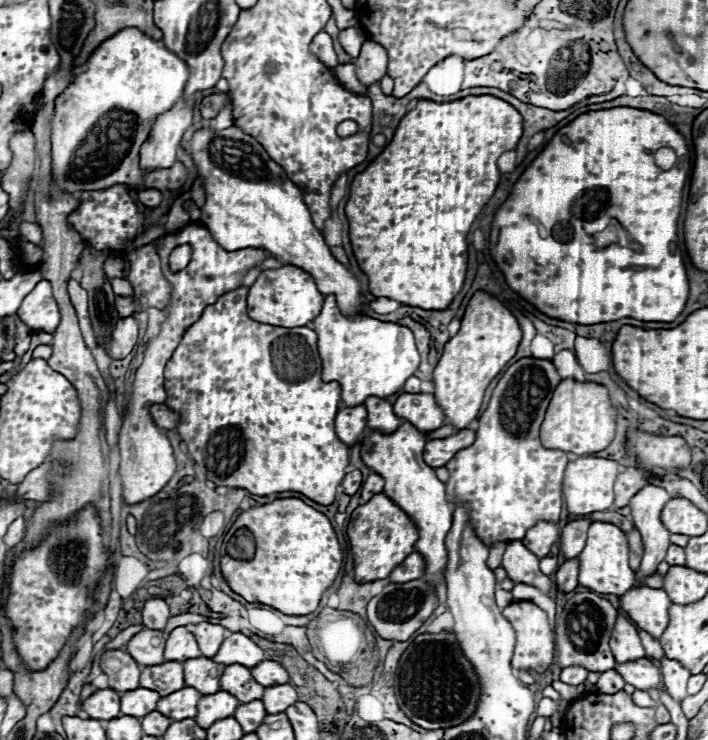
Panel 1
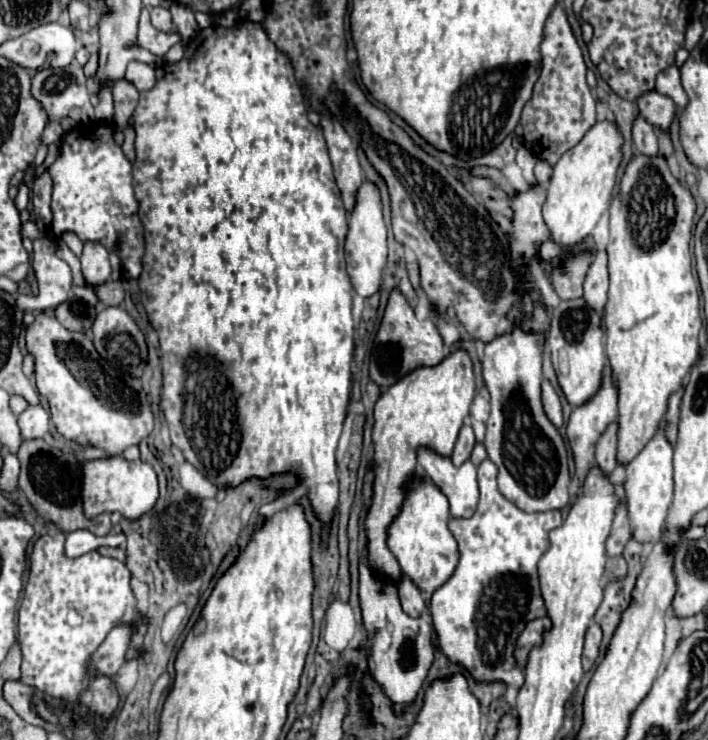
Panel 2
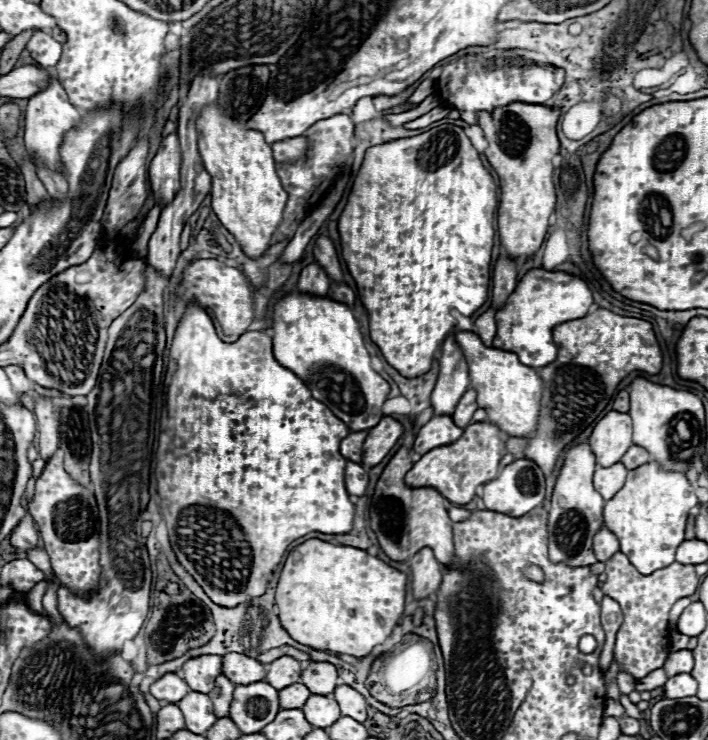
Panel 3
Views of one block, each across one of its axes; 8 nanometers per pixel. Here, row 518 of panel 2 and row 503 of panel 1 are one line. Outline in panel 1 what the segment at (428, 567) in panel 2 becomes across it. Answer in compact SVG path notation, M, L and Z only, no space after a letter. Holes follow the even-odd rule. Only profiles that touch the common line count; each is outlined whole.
M406 422L392 434L370 432L370 436L362 440L362 460L374 472L380 472L380 476L384 476L386 480L384 494L396 506L400 506L418 528L418 542L414 544L414 550L422 554L422 558L426 560L424 580L430 582L430 586L436 590L440 584L444 584L444 570L448 560L444 538L452 528L454 506L446 500L444 492L446 486L436 478L434 468L428 468L428 464L424 464L422 460L424 444L426 444L424 434Z

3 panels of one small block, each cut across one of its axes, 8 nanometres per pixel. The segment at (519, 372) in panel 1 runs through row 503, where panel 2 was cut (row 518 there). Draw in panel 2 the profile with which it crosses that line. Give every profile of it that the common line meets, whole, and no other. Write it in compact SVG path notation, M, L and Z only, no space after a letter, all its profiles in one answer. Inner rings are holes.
M484 460L478 466L478 486L480 486L480 504L470 518L452 518L448 528L458 542L458 566L454 574L432 594L430 614L434 630L438 632L440 650L456 664L464 666L478 680L500 680L510 686L522 686L524 674L516 666L512 658L514 642L524 630L526 622L532 618L544 618L544 602L540 596L540 580L538 580L538 562L548 548L548 532L562 524L562 516L558 510L528 514L518 510L512 502L508 502L496 484L498 468L492 460Z

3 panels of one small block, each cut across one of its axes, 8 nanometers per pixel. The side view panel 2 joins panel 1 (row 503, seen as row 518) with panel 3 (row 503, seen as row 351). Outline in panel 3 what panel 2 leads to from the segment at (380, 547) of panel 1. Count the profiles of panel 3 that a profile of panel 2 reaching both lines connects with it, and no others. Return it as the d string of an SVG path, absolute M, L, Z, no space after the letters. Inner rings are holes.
M476 422L466 426L464 434L456 442L432 448L418 462L414 462L412 470L406 474L406 484L412 488L432 486L442 496L446 496L452 504L462 506L474 498L476 488L480 484L496 478L502 452L504 452L504 438L498 424Z

